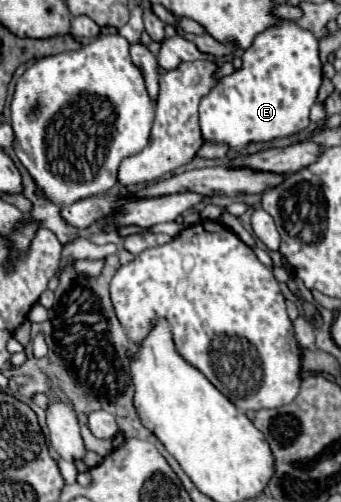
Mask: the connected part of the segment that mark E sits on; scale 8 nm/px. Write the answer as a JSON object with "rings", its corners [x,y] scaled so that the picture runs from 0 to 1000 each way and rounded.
{"rings":[[[827,40],[809,56],[792,56],[792,60],[780,60],[780,64],[768,64],[768,68],[751,72],[751,80],[739,84],[739,92],[733,92],[733,96],[716,104],[716,112],[710,112],[710,139],[692,139],[680,151],[645,155],[639,171],[633,171],[610,191],[592,195],[592,203],[587,203],[587,255],[592,255],[598,279],[604,279],[604,283],[622,283],[622,279],[628,279],[628,283],[663,283],[680,299],[704,299],[704,295],[727,291],[733,283],[780,283],[780,279],[804,279],[804,275],[827,275],[827,271],[868,267],[868,263],[891,259],[891,255],[909,247],[903,223],[909,223],[909,211],[915,211],[921,199],[927,199],[927,187],[933,187],[933,179],[938,179],[938,167],[944,167],[944,127],[938,127],[938,116],[933,116],[933,80],[921,76],[915,64],[874,56],[874,52],[868,52],[862,44],[850,44],[850,40]]]}

